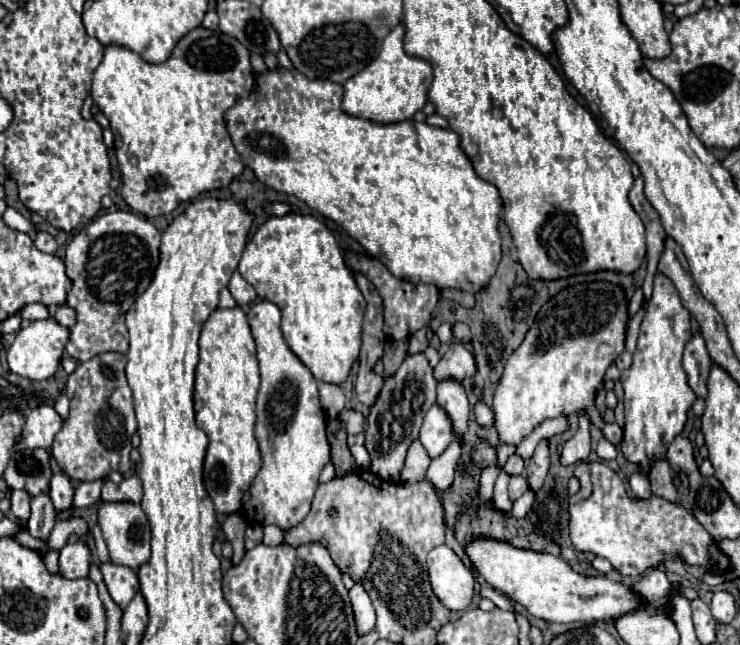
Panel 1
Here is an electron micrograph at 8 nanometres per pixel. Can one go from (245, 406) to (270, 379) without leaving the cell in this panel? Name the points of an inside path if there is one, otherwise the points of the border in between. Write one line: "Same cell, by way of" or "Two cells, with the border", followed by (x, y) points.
Two cells, with the border (249, 486), (261, 468), (261, 454), (259, 453), (254, 430), (256, 398), (260, 387), (260, 371), (257, 361), (256, 343), (251, 333), (246, 309)

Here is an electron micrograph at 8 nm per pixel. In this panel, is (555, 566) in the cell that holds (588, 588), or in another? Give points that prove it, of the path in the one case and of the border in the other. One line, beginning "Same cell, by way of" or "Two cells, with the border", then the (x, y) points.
Same cell, by way of (577, 590)

